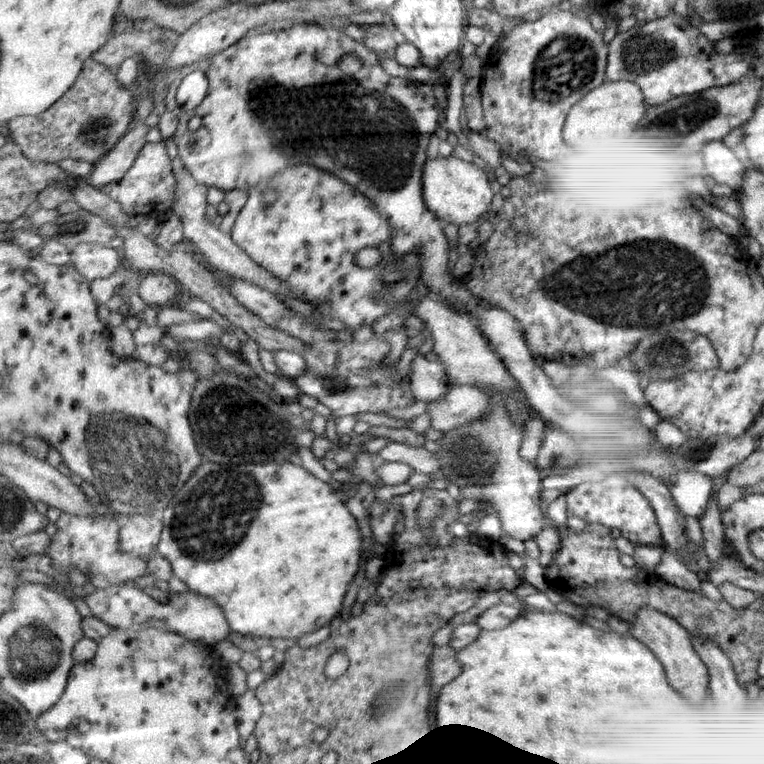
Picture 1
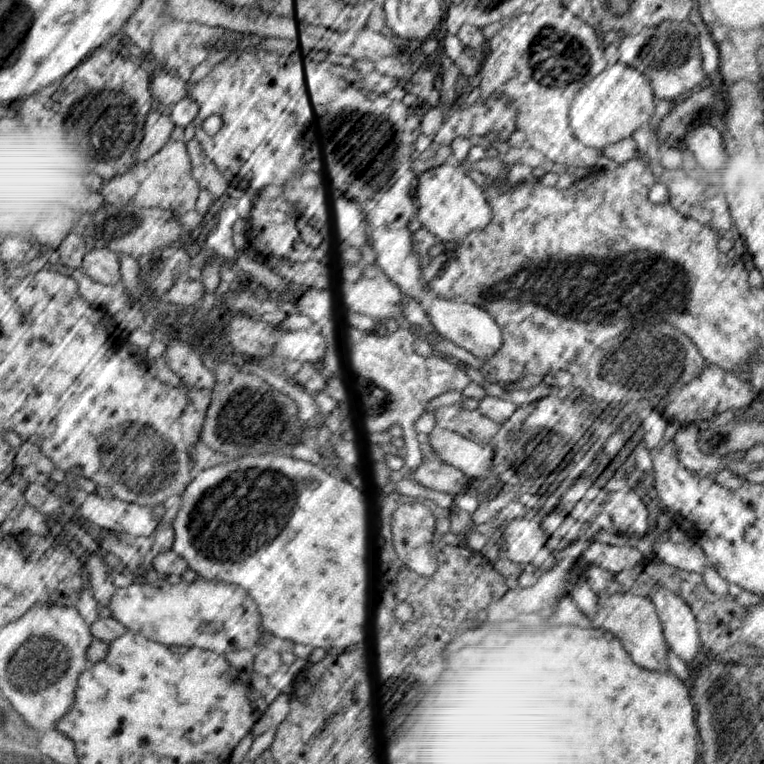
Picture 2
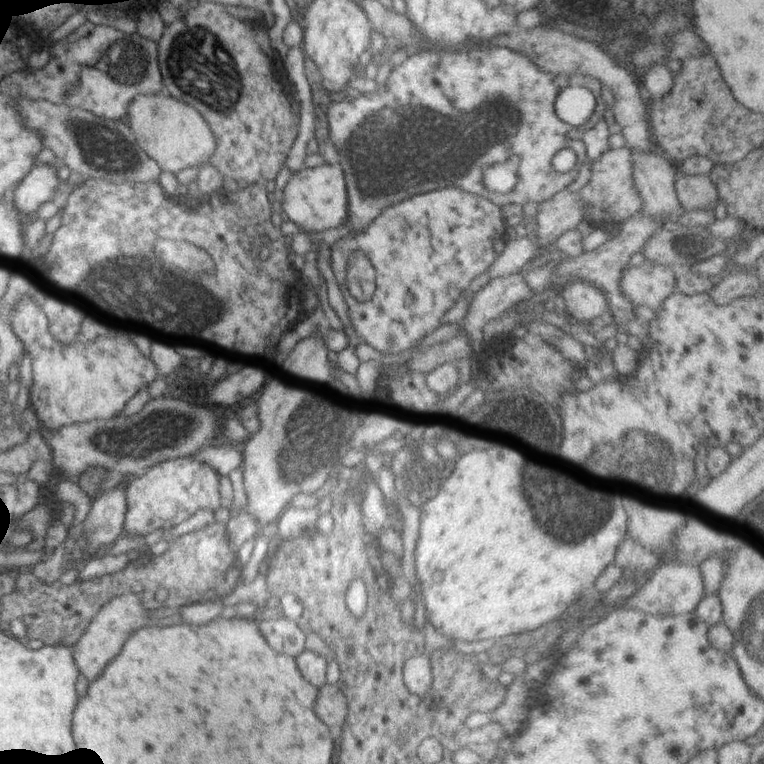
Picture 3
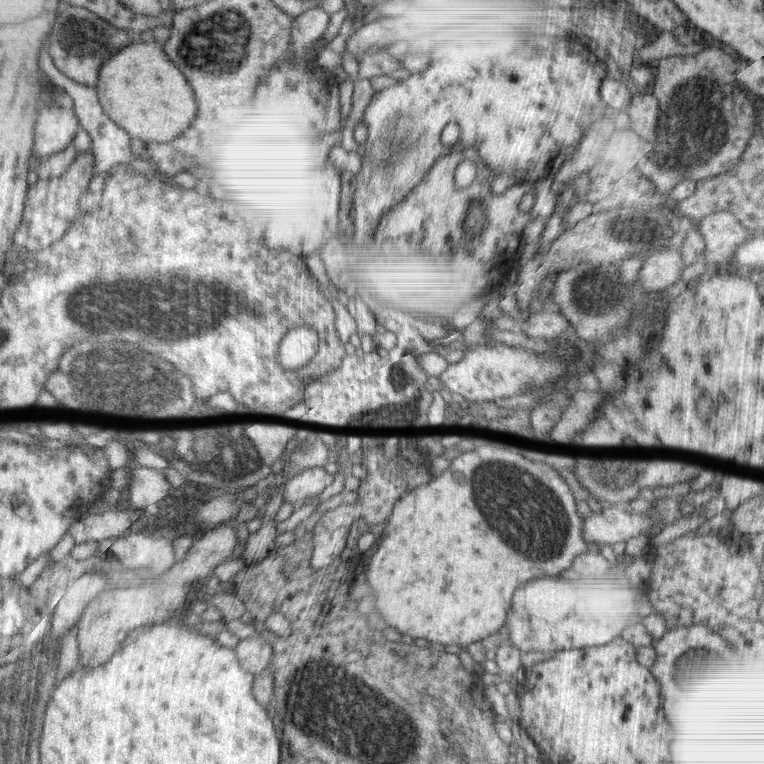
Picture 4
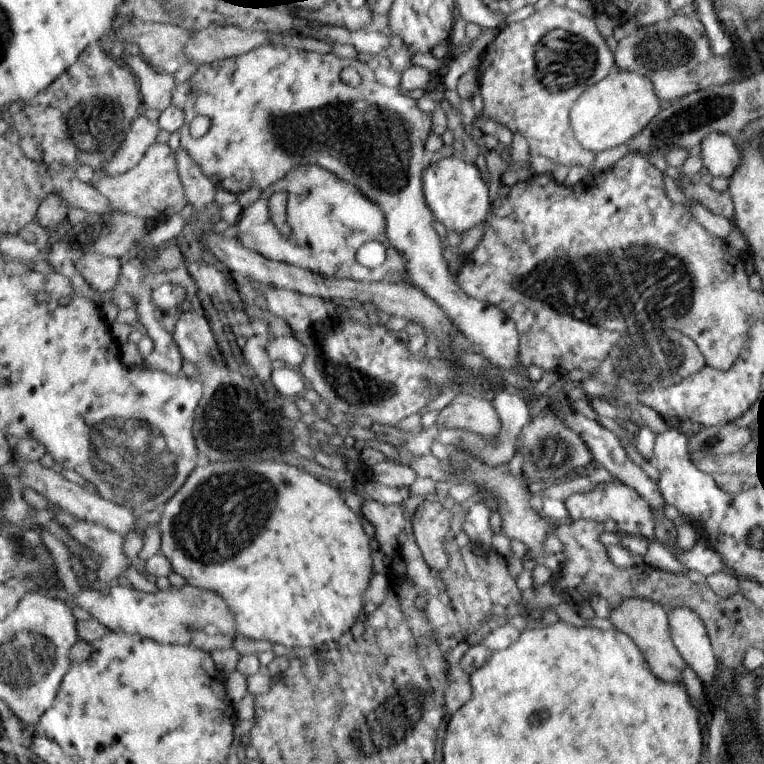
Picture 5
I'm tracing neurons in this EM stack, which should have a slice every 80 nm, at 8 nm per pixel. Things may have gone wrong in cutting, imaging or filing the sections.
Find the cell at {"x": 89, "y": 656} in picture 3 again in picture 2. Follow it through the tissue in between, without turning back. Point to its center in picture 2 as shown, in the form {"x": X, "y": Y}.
{"x": 634, "y": 619}

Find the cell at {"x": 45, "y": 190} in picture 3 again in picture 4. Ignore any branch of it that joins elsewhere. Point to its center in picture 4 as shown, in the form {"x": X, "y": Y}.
{"x": 54, "y": 129}

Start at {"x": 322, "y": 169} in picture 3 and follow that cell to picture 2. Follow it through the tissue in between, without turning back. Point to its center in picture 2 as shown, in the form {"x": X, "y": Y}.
{"x": 453, "y": 208}

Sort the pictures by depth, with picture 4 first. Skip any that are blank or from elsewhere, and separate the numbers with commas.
4, 2, 5, 1, 3

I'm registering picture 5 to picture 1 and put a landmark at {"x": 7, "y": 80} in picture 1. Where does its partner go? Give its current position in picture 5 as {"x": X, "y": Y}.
{"x": 4, "y": 61}

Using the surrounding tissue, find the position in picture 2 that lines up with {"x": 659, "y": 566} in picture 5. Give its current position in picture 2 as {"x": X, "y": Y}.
{"x": 651, "y": 567}

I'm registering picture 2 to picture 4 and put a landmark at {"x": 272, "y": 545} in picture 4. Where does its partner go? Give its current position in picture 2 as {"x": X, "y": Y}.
{"x": 481, "y": 547}

